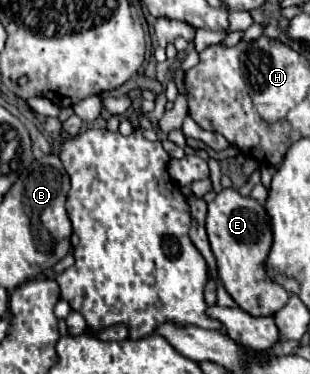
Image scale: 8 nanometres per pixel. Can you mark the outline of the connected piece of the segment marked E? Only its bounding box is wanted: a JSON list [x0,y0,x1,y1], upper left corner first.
[207,189,289,317]

